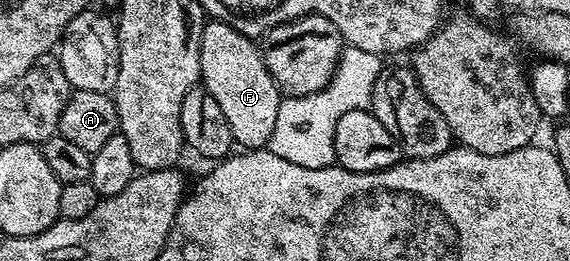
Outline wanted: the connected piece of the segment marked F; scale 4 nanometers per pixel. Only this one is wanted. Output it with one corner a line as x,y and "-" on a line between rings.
204,21
199,77
201,85
209,92
209,96
213,96
213,100
217,100
221,113
225,115
232,143
244,151
264,149
269,136
273,136
281,91
269,68
265,68
263,52
256,39
245,37
224,22

